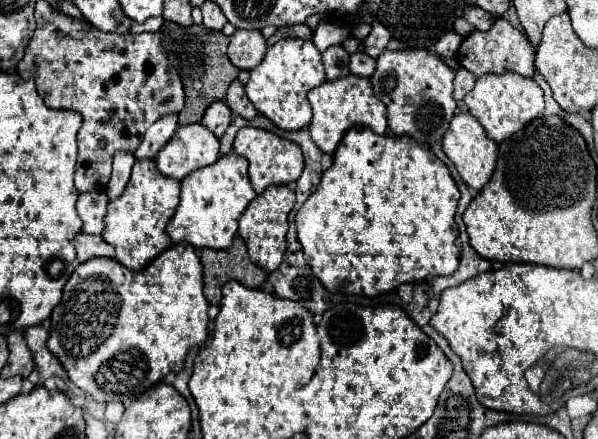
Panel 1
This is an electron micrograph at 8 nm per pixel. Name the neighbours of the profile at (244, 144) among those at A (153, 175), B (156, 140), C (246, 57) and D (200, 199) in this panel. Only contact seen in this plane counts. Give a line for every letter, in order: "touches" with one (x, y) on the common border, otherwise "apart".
A: apart
B: apart
C: apart
D: touches (247, 170)

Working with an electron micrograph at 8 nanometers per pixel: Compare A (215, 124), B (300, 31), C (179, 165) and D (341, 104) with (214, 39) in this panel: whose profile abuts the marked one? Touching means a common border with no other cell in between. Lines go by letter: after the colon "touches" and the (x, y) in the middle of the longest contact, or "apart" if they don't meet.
A: touches (208, 106)
B: apart
C: touches (190, 122)
D: apart

